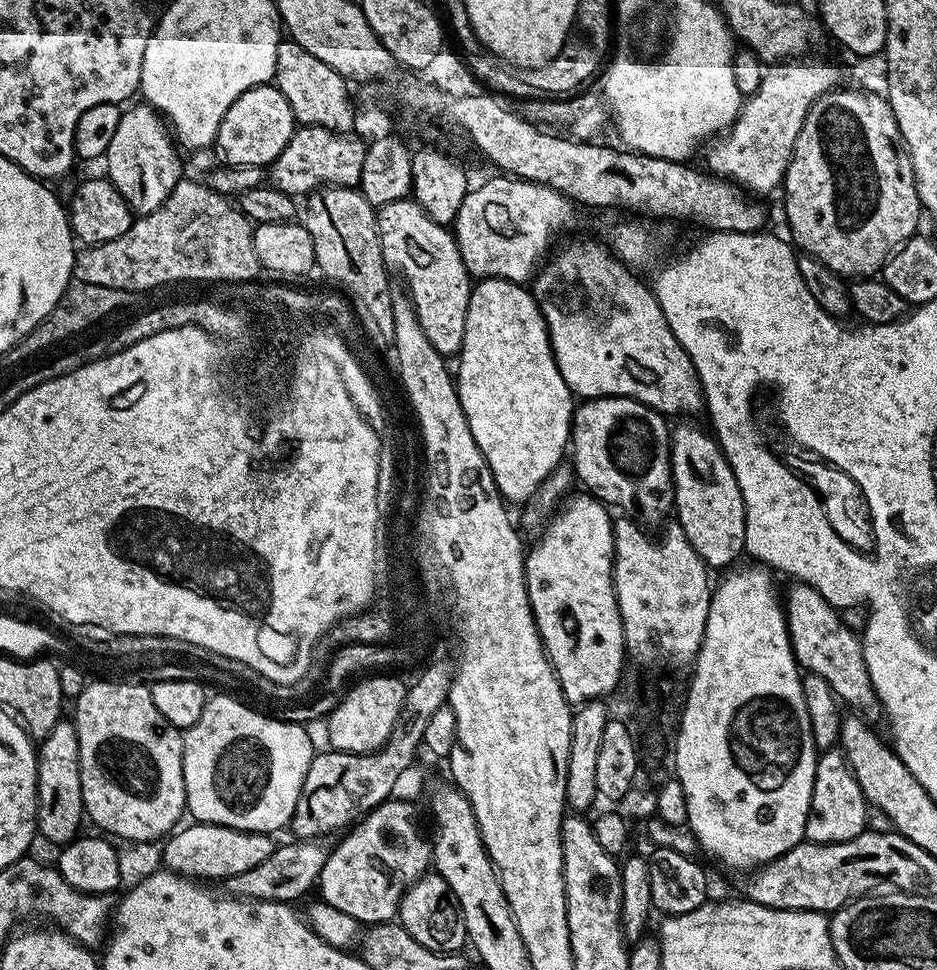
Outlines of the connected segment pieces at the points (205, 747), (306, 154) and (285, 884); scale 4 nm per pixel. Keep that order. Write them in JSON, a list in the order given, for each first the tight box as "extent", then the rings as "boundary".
[{"extent":[183,695,314,834],"boundary":[[[213,695],[202,718],[183,733],[184,738],[184,785],[186,808],[191,819],[201,824],[230,826],[243,832],[276,834],[279,828],[287,829],[308,773],[312,765],[314,749],[308,732],[300,722],[275,720],[247,708],[232,696]]]},{"extent":[270,125,367,198],"boundary":[[[308,125],[297,127],[283,152],[278,154],[276,160],[270,165],[271,187],[282,190],[287,196],[293,198],[307,197],[317,188],[325,186],[356,188],[362,178],[362,166],[366,159],[367,143],[355,136],[349,133],[332,132],[324,127],[310,127]]]},{"extent":[224,840,330,902],"boundary":[[[320,840],[293,841],[290,844],[279,845],[266,862],[260,862],[258,866],[246,870],[243,874],[229,876],[224,882],[225,891],[241,899],[296,902],[296,899],[302,897],[311,887],[312,889],[315,887],[330,850]]]}]

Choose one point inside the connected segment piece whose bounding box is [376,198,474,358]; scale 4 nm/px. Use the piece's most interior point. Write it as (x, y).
(425, 252)

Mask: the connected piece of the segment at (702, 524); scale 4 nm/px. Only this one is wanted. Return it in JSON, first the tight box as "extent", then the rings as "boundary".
{"extent":[671,424,745,570],"boundary":[[[680,424],[677,428],[675,425],[671,429],[674,516],[705,565],[712,570],[727,569],[745,555],[744,503],[723,450],[705,432],[696,424]]]}

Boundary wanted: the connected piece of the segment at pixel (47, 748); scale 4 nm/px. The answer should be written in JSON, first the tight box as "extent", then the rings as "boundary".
{"extent":[36,722,86,846],"boundary":[[[61,722],[50,730],[45,740],[39,741],[36,757],[36,827],[39,835],[45,836],[55,846],[63,846],[69,840],[77,839],[81,831],[80,819],[86,813],[82,802],[80,781],[80,751],[78,734],[72,722]]]}

